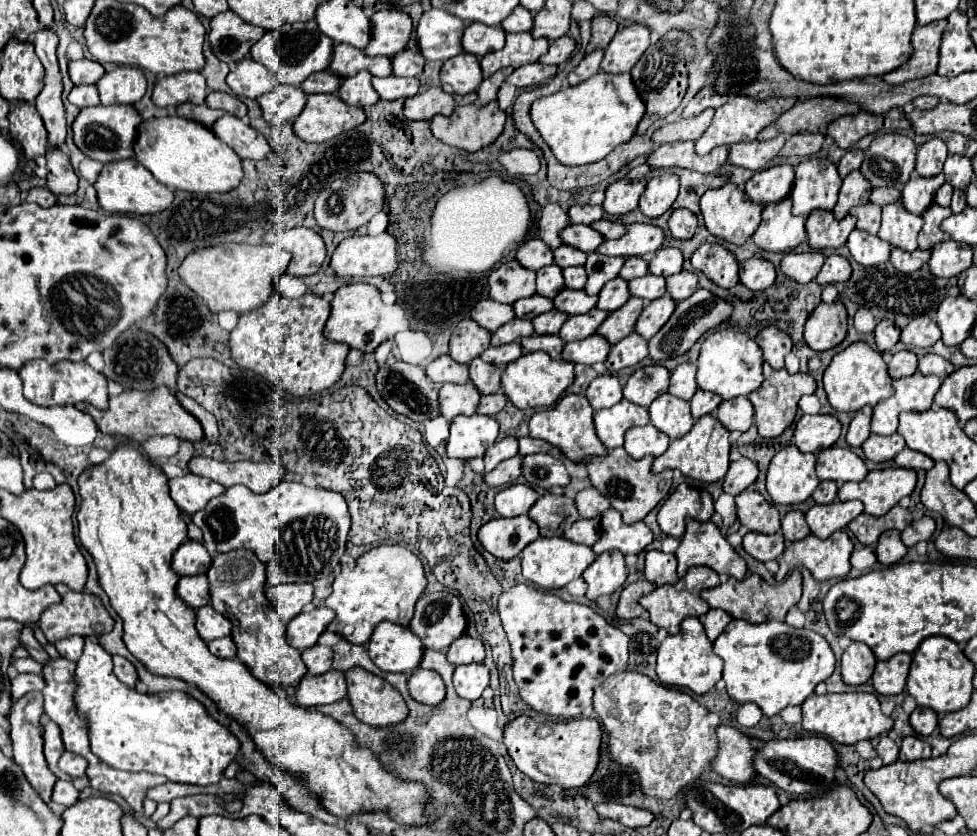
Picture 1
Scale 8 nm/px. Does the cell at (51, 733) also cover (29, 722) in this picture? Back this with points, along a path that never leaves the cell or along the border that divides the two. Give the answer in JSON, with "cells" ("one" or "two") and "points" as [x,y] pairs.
{"cells":"two","points":[[45,715],[43,715],[43,719],[41,719],[41,725],[43,725],[43,753],[46,762],[50,767],[50,770],[57,776],[57,779]]}

